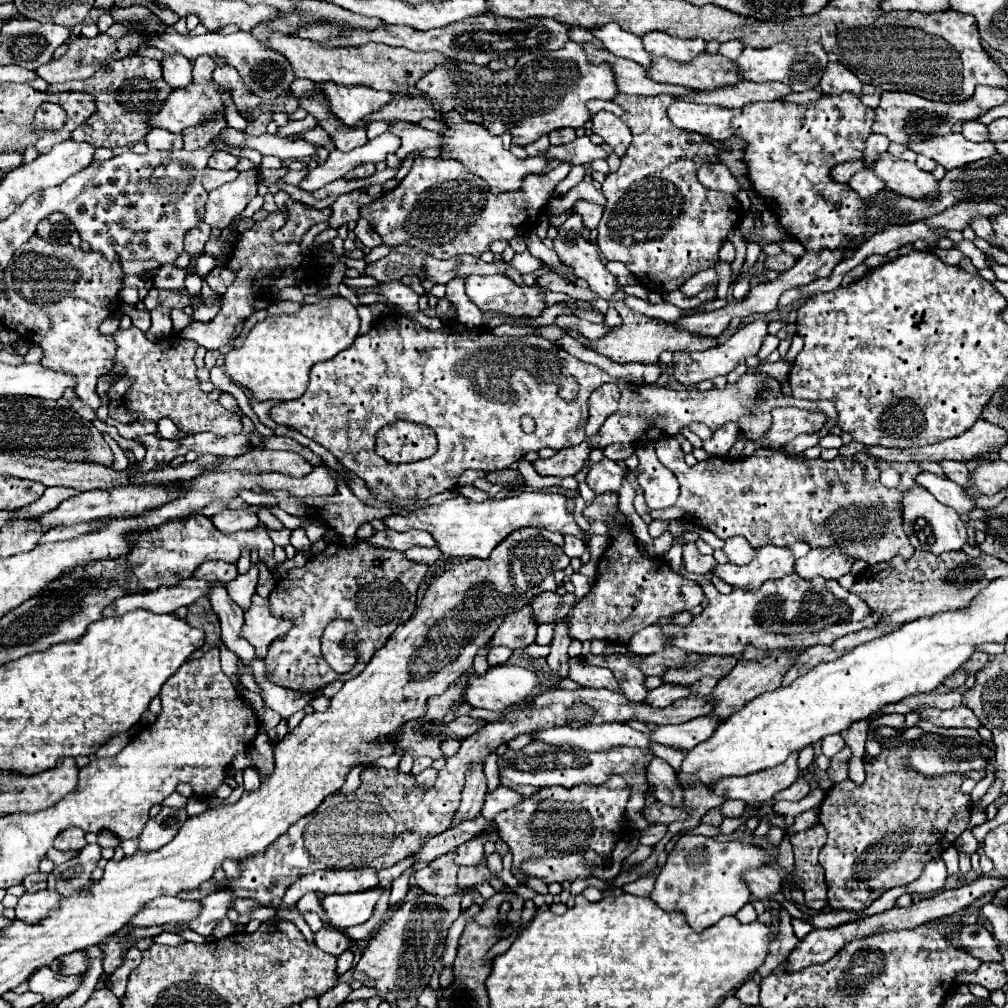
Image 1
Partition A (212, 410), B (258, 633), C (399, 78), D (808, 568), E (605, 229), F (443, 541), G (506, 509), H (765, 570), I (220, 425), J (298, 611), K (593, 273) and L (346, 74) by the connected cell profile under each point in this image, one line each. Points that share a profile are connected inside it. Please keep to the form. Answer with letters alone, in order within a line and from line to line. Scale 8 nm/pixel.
A I
B
C L
D
E
F G
H
J
K

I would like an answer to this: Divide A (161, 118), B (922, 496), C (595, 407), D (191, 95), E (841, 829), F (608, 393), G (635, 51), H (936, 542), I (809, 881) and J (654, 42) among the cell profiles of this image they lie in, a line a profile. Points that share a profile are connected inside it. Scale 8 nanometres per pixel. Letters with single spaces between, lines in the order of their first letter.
A D
B H
C F
E
G
I
J

